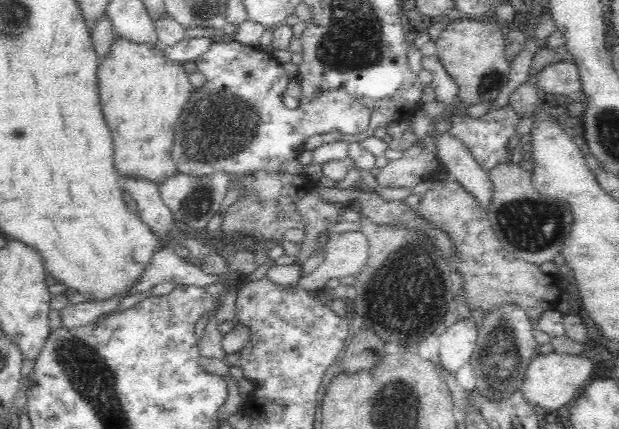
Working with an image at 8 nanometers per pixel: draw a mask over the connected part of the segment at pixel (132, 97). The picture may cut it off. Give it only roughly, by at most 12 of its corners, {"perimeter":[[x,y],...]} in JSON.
{"perimeter":[[115,33],[98,66],[120,176],[177,172],[195,90],[159,41]]}

